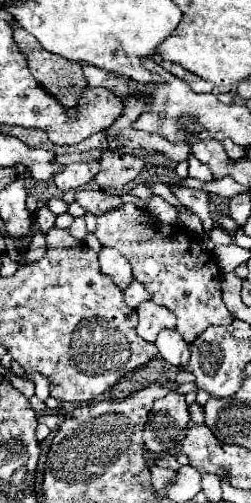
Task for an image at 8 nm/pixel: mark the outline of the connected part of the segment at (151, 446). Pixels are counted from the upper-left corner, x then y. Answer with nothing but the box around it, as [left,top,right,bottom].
[144,393,190,453]

